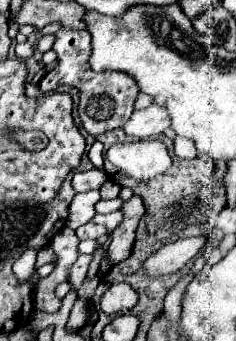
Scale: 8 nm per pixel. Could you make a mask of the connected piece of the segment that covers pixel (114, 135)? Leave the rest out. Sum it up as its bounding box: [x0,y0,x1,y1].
[98,128,132,154]

